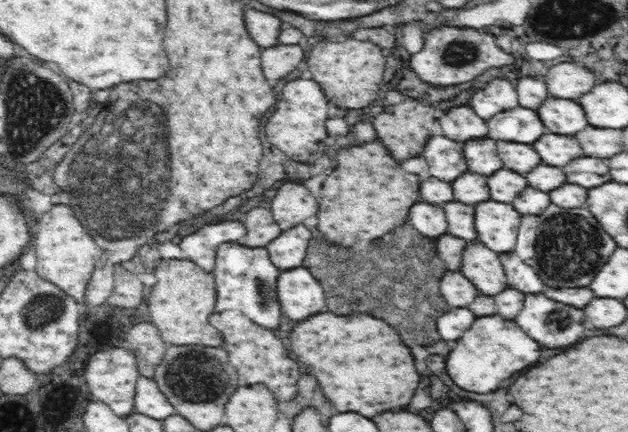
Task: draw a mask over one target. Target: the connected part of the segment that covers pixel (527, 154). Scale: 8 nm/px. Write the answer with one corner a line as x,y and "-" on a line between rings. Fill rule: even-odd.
496,140
496,145
502,165
516,171
516,173
528,173
540,163
538,153
532,149
532,145
526,142

